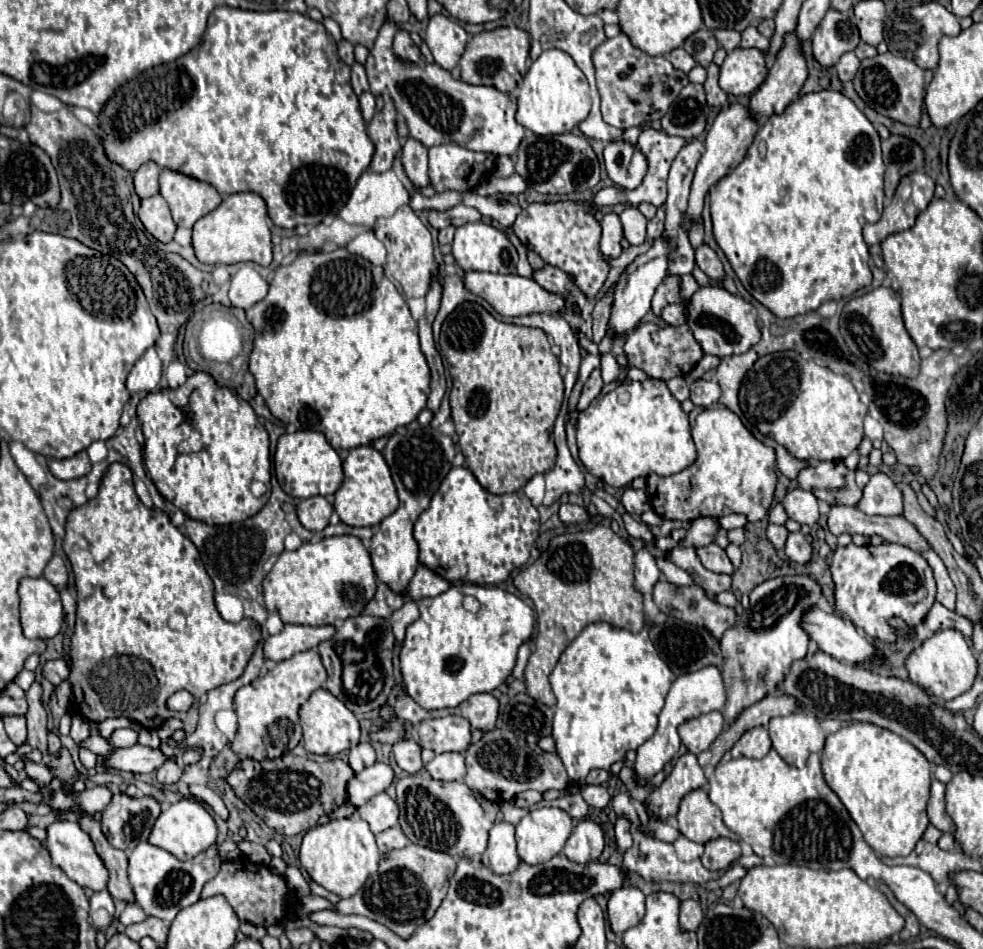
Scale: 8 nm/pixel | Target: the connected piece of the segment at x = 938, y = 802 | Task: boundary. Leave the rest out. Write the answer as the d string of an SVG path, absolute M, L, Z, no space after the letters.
M934 779L932 781L932 791L930 791L930 801L928 801L928 819L934 827L938 827L940 831L948 831L954 833L954 825L950 815L946 815L944 809L944 783Z

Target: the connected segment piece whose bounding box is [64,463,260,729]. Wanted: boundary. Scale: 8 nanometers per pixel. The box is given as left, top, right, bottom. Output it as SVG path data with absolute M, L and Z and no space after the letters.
M112 463L108 467L108 471L104 473L98 495L94 499L90 499L86 505L72 509L72 513L68 515L68 521L66 521L64 551L72 565L76 589L78 589L78 611L76 611L76 629L74 629L72 645L70 645L70 677L68 679L70 679L72 691L74 691L74 709L80 715L84 715L86 719L96 721L96 723L104 721L106 717L128 717L146 729L158 729L168 717L178 717L178 713L172 713L166 707L166 699L172 693L186 689L194 695L194 699L200 699L200 695L208 693L210 689L216 689L224 683L236 681L244 673L244 669L260 641L260 625L254 619L242 619L240 623L228 623L220 617L220 613L214 605L214 583L208 577L206 569L198 563L196 545L178 527L172 525L170 517L164 511L144 507L144 503L134 493L132 471L126 465Z

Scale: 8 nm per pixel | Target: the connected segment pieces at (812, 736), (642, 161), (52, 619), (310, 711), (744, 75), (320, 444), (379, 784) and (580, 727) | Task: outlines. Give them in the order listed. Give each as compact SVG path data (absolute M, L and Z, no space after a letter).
M792 713L788 717L772 717L768 725L772 747L788 765L804 765L810 753L824 749L826 735L820 723L806 713Z
M622 137L610 141L604 147L604 165L608 177L624 189L636 189L648 169L646 155Z
M44 577L20 581L20 623L28 639L52 639L64 621L62 601L52 583Z
M326 689L312 693L312 697L300 707L300 727L304 733L306 751L316 755L338 755L348 751L352 741L360 737L360 725L354 713Z
M734 49L720 67L720 87L730 95L754 93L766 77L766 59L760 49Z
M296 431L284 433L278 439L274 453L274 471L284 493L296 499L306 499L312 495L332 495L342 483L342 459L336 449L318 431Z
M376 761L374 765L356 773L348 781L348 789L346 789L348 803L354 807L362 807L364 803L370 801L370 797L386 791L390 787L392 779L394 779L394 771L390 769L390 765Z
M608 623L588 625L560 655L556 669L550 675L552 691L558 699L554 713L556 749L564 767L574 783L584 783L590 769L610 769L612 763L622 761L626 751L638 749L648 741L658 725L658 713L664 707L664 699L674 681L674 673L664 665L656 653L652 641L648 639L648 629L640 633L630 633L626 629L612 627Z

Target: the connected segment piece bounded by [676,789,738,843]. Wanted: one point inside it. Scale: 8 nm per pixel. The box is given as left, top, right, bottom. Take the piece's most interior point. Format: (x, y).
(700, 820)

